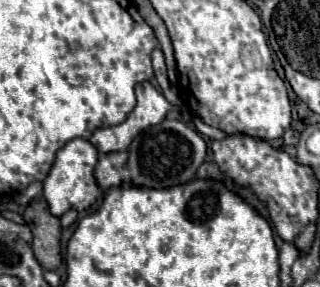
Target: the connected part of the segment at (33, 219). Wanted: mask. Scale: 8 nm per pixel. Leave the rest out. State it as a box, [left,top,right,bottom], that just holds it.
[24,197,60,269]

